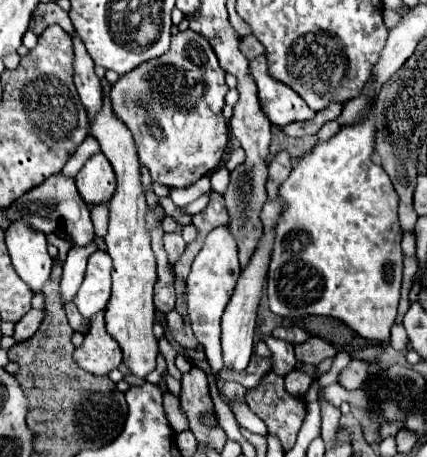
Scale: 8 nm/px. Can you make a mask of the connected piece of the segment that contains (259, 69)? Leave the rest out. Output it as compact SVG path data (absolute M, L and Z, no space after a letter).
M265 55L251 61L251 73L259 89L261 109L273 125L283 127L295 121L309 121L311 117L315 117L315 113L299 95L295 95L295 91L269 77Z

